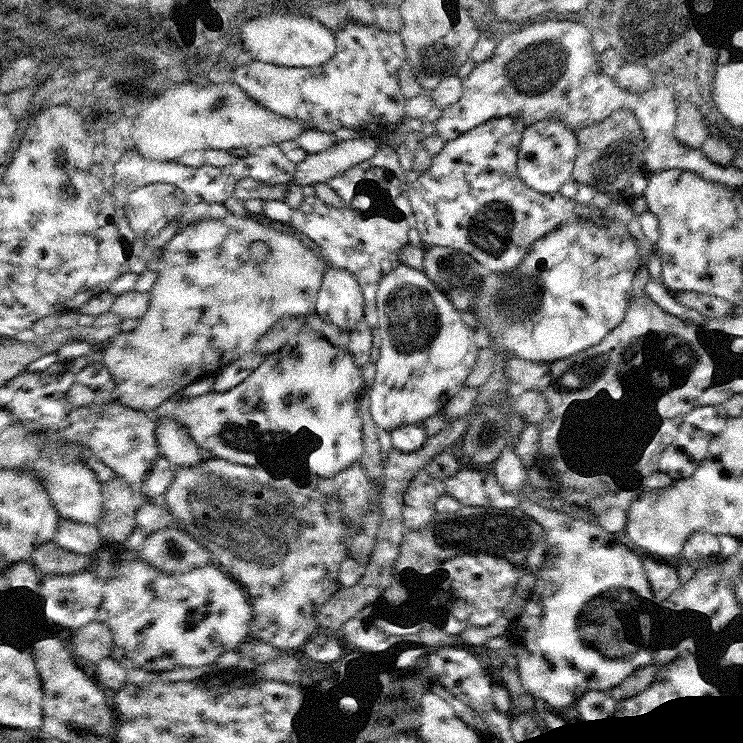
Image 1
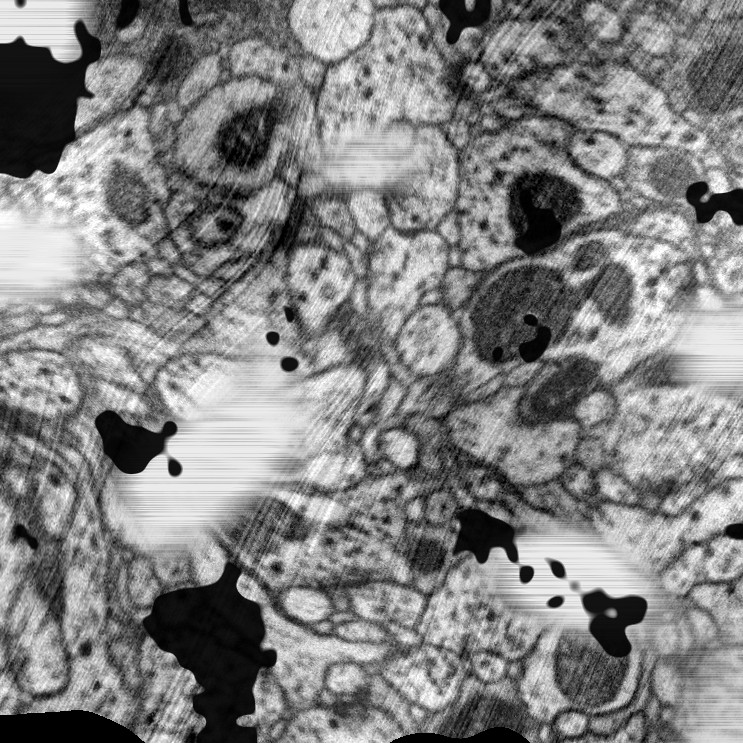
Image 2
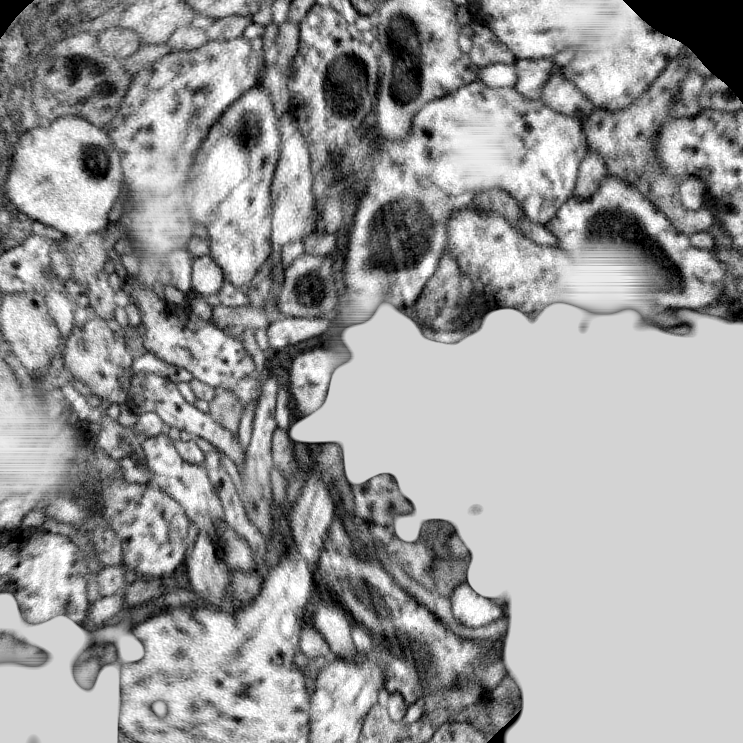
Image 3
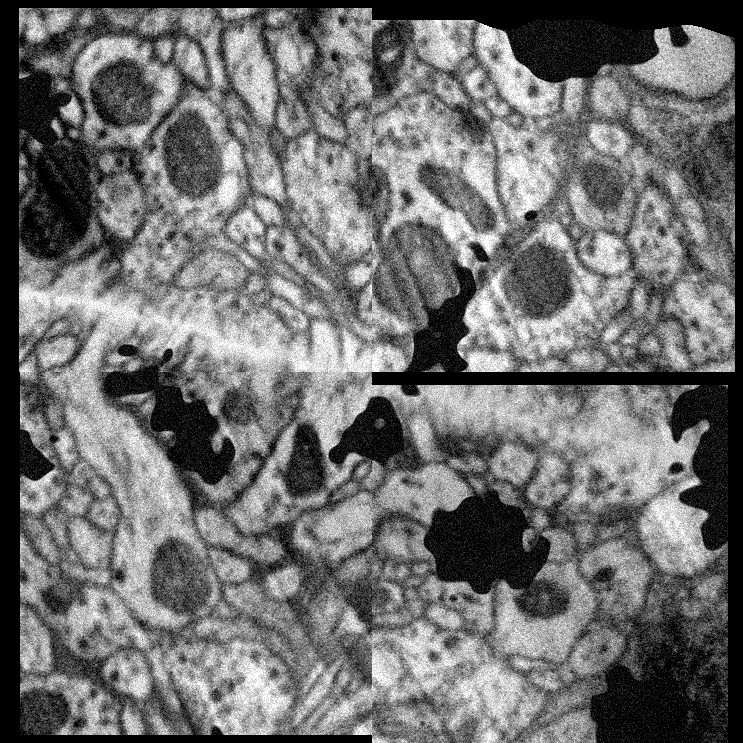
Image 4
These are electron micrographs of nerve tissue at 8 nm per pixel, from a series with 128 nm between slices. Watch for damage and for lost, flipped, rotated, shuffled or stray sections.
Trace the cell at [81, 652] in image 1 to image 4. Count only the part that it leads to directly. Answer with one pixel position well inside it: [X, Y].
[91, 546]

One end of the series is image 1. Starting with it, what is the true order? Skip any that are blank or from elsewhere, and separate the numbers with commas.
1, 2, 4, 3

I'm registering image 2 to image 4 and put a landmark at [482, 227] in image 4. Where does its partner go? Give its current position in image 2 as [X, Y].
[585, 254]

